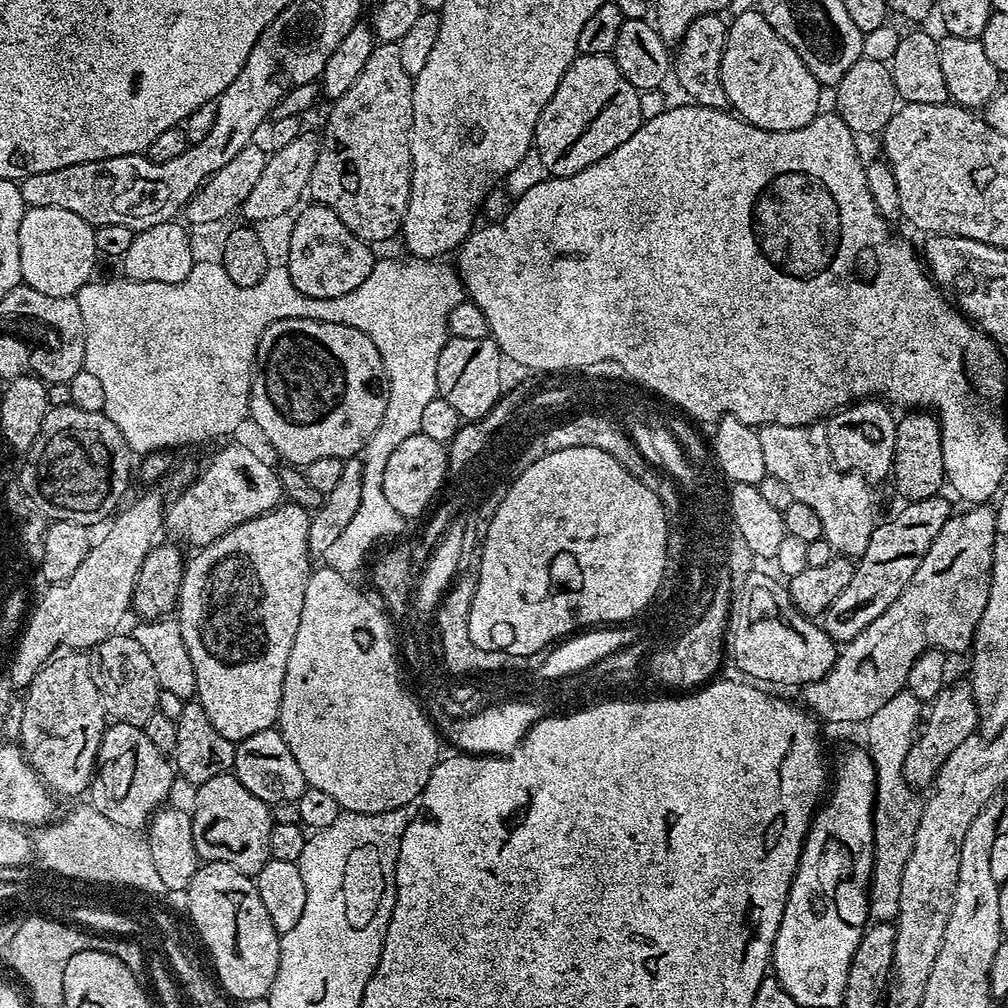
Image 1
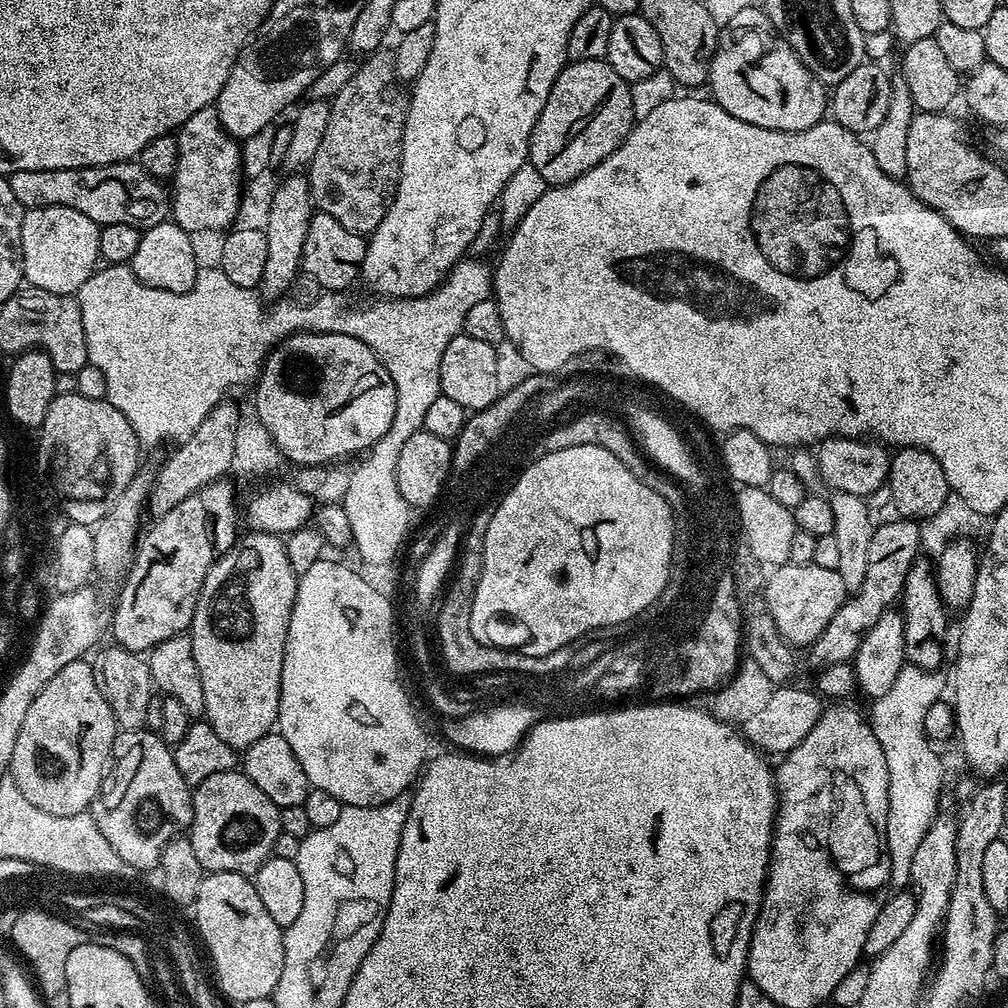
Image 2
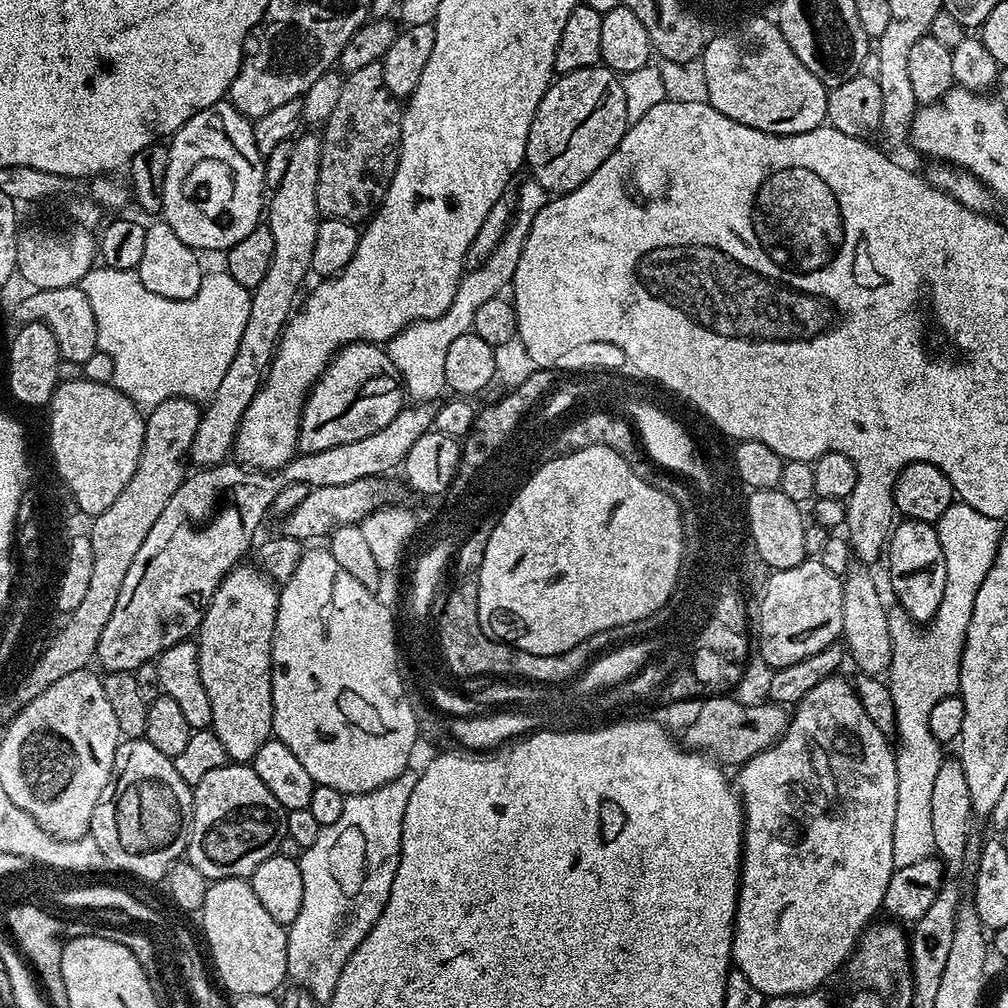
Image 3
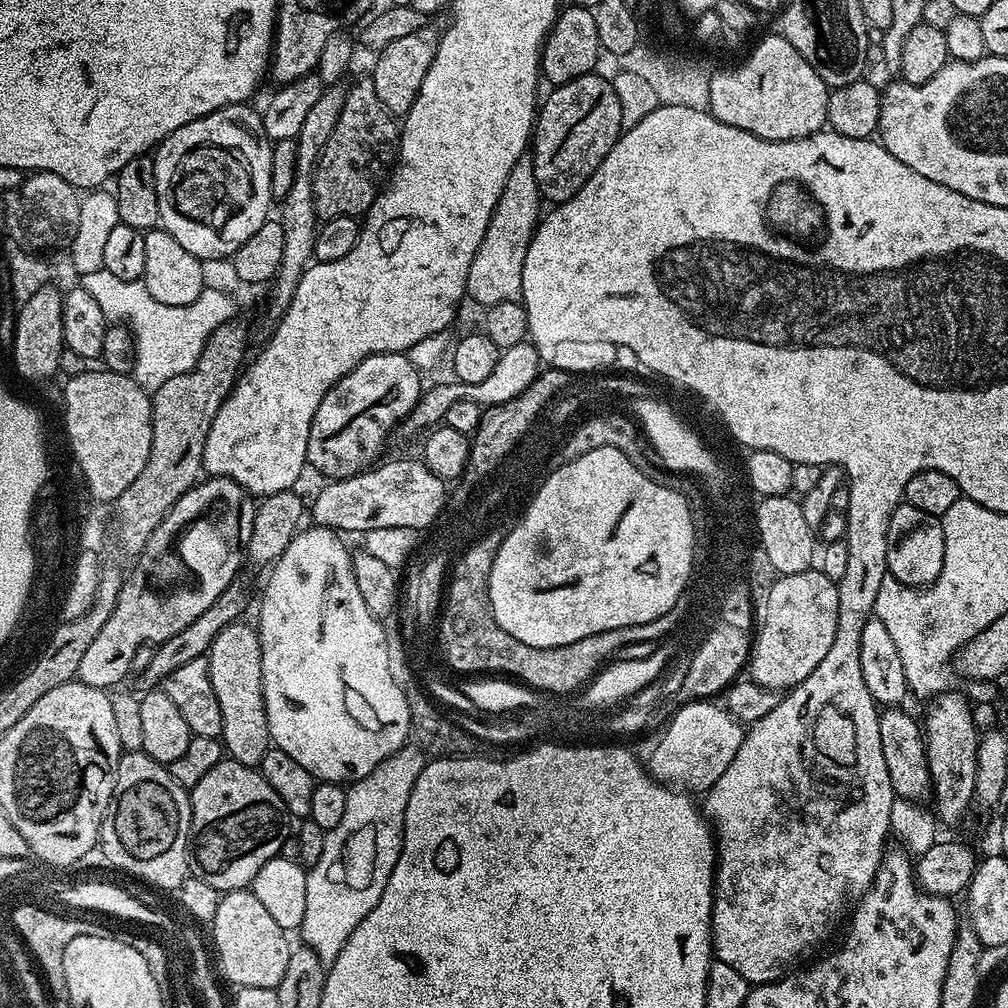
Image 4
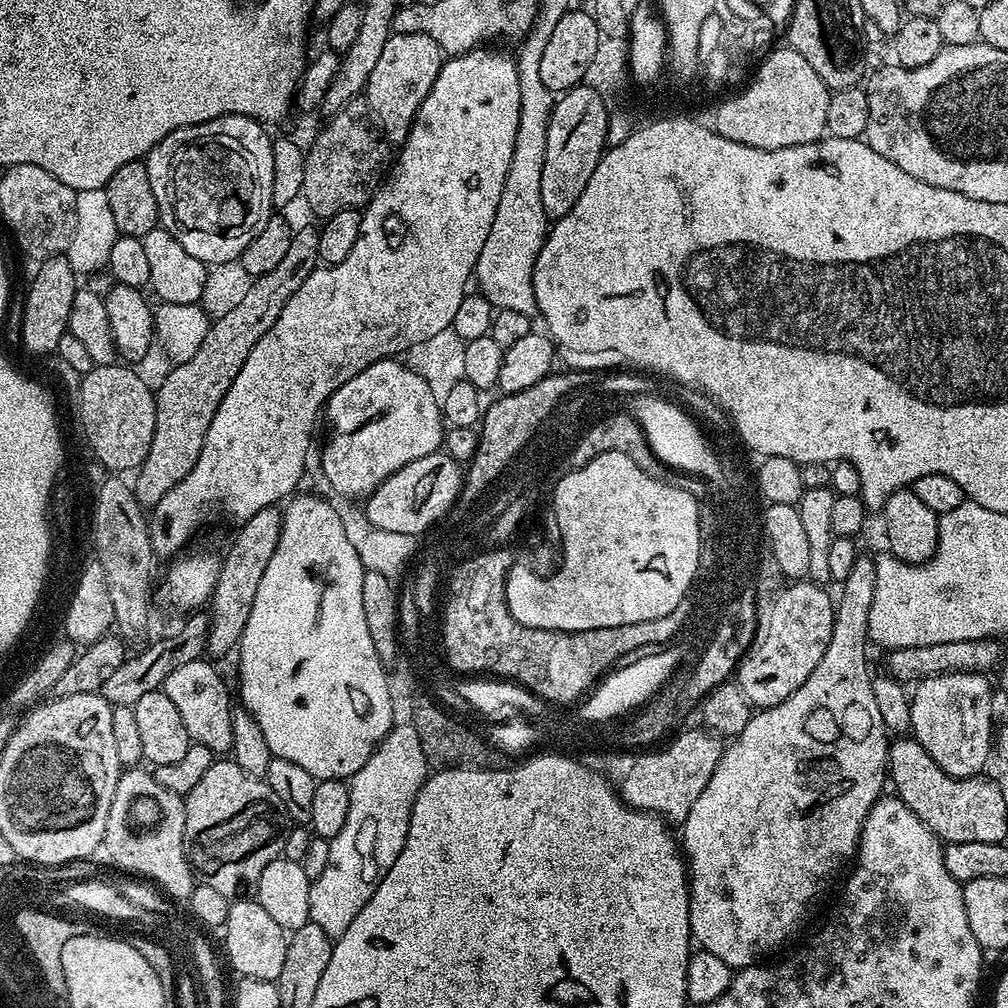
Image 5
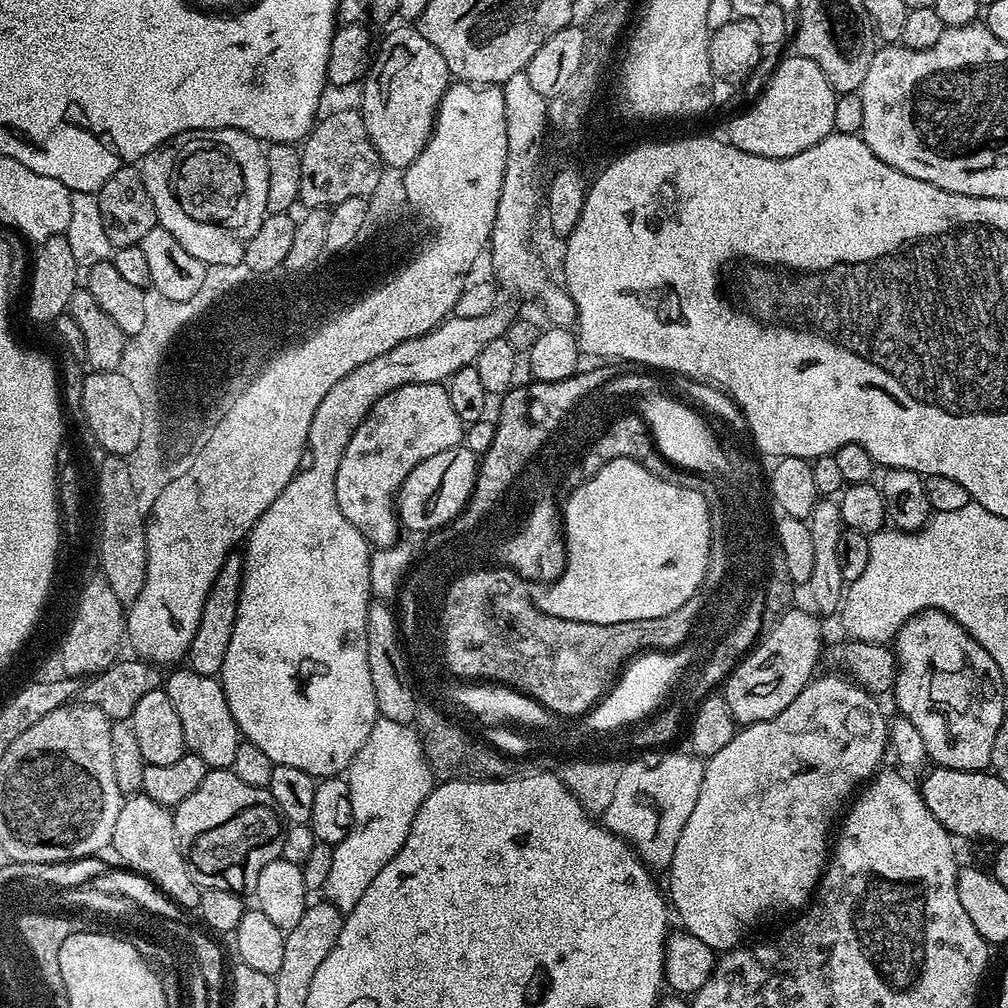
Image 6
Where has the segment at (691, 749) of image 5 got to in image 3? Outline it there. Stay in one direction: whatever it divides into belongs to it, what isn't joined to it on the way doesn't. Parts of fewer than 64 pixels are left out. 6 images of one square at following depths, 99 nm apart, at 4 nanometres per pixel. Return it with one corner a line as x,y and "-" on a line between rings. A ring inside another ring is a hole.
728,694
707,697
689,722
683,740
689,749
703,752
724,766
745,764
762,750
772,747
784,735
790,719
789,709
779,704
739,704
732,698

